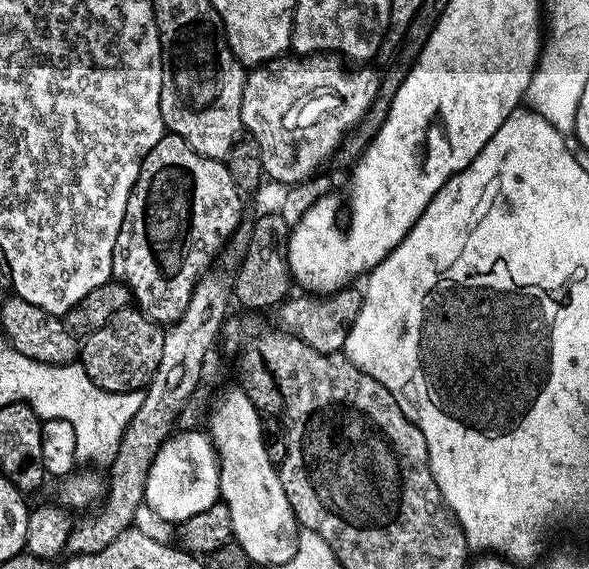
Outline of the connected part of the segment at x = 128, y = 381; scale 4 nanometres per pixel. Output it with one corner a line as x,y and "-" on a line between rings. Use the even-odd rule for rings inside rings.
129,307
112,315
103,327
85,338
80,345
80,364
100,387
109,393
131,393
137,389
145,390
156,367
160,367
160,354
164,351
166,338
163,326
150,321
139,313
137,308

